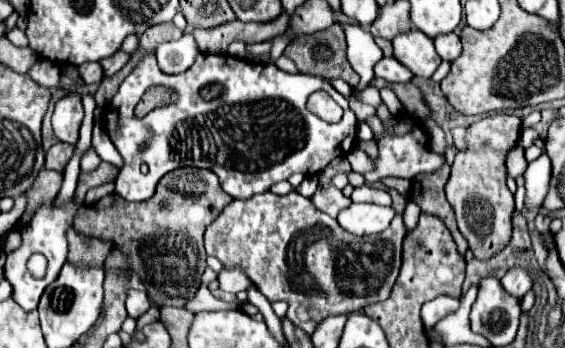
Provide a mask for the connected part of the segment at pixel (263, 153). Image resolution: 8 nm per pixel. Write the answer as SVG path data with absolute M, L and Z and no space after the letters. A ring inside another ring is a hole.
M200 53L194 65L180 75L164 75L162 71L158 71L156 57L146 55L134 67L134 71L122 81L118 93L112 97L112 101L104 111L106 133L110 135L120 155L124 157L124 167L116 177L116 193L120 193L120 197L126 201L150 199L160 179L178 167L206 167L218 175L220 185L228 195L232 195L234 199L248 199L256 193L268 191L278 181L286 181L292 173L304 175L320 173L334 157L346 155L350 151L352 143L356 141L356 125L358 119L350 109L348 99L342 97L338 91L334 91L326 81L302 73L290 75L280 71L272 63L266 65L248 63L246 59L238 59L232 55L212 55L212 53ZM158 85L174 89L178 95L176 103L156 107L146 117L136 119L134 107L150 87ZM318 89L330 93L334 101L344 109L344 117L338 123L334 125L326 123L318 115L306 111L308 95ZM140 145L146 145L142 153L138 153ZM144 165L148 167L146 173L142 173Z

